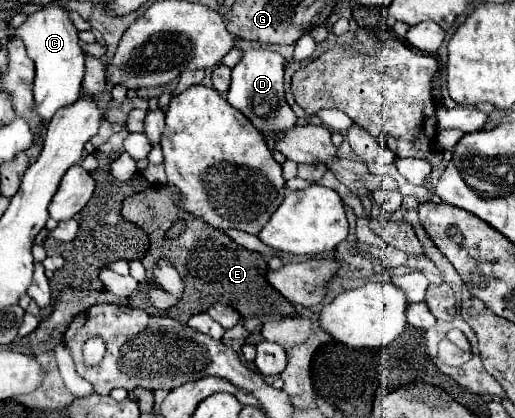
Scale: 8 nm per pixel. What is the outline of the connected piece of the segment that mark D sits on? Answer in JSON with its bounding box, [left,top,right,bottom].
[226,50,298,150]

